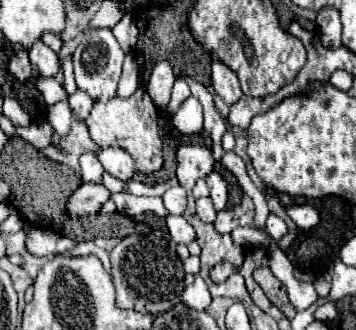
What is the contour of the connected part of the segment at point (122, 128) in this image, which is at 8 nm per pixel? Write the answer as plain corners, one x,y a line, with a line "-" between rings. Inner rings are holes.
139,88
129,98
115,96
109,102
95,102
87,118
87,126
91,138
99,148
109,148
109,146
123,148
135,160
139,172
155,172
163,166
163,144
157,132
157,118
159,118
157,106
149,98
149,94
143,88

